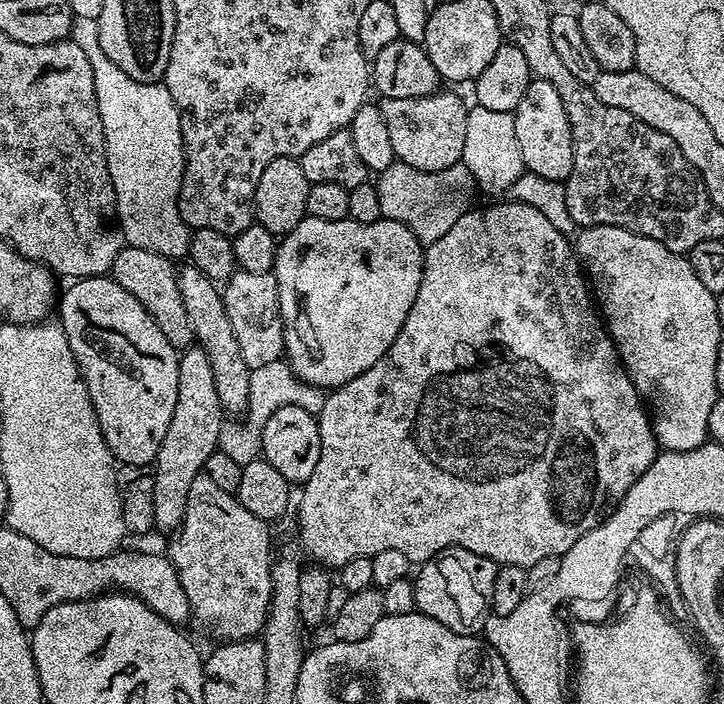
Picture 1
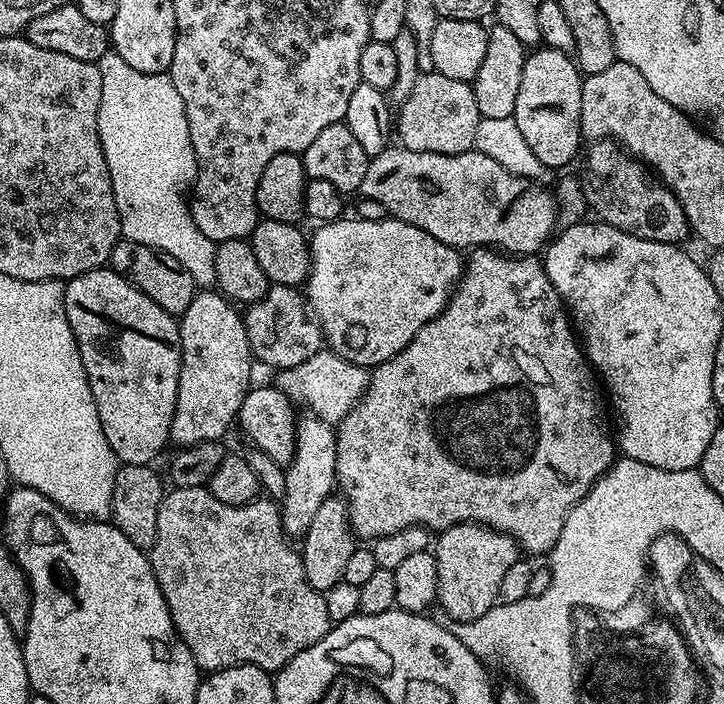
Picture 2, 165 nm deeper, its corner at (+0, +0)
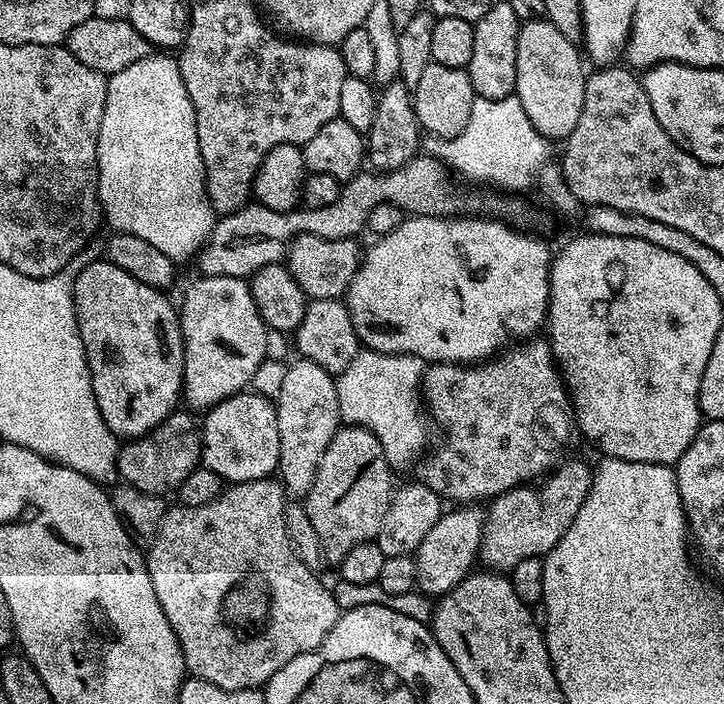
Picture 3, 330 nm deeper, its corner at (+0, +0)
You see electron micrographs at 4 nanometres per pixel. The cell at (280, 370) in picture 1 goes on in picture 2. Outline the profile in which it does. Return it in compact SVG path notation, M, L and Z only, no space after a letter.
M322 350L306 362L298 362L298 366L279 369L275 373L275 387L282 390L292 399L293 405L300 406L304 403L305 409L311 410L321 420L333 426L339 426L342 418L350 414L350 410L364 397L368 388L369 369L358 366L354 362L346 362L337 352Z

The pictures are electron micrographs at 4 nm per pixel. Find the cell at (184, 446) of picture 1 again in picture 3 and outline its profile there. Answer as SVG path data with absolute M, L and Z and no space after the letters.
M200 276L185 290L184 297L178 300L178 315L180 333L184 339L183 403L192 410L207 410L236 392L245 391L268 356L270 337L268 325L258 314L249 281L238 276Z

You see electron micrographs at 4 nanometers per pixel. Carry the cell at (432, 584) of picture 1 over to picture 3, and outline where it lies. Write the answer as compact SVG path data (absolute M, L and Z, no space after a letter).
M568 458L539 481L540 492L535 492L532 486L521 486L495 497L484 513L479 563L485 569L508 574L525 558L547 556L562 534L570 530L570 522L574 522L578 510L582 510L582 502L586 502L586 494L592 485L593 471L591 463Z

